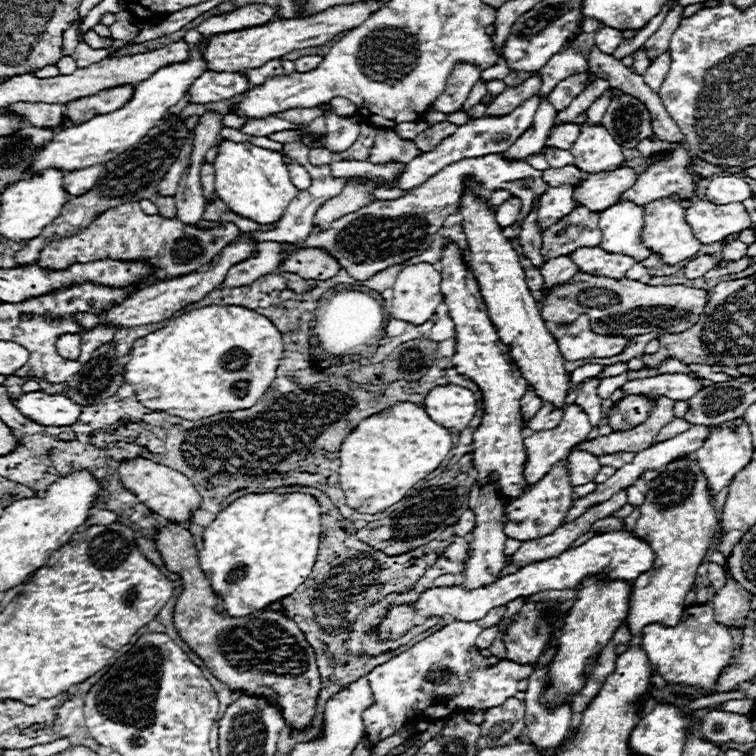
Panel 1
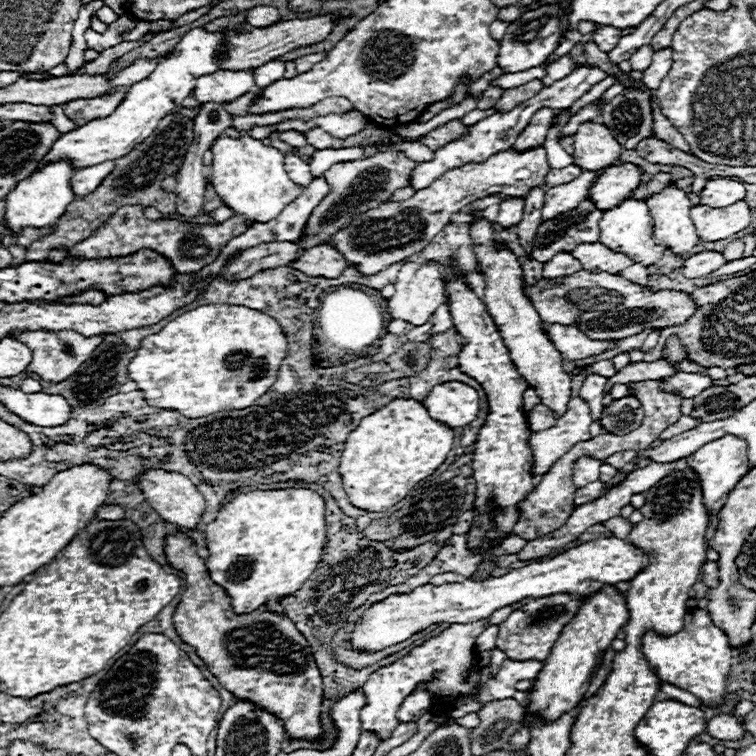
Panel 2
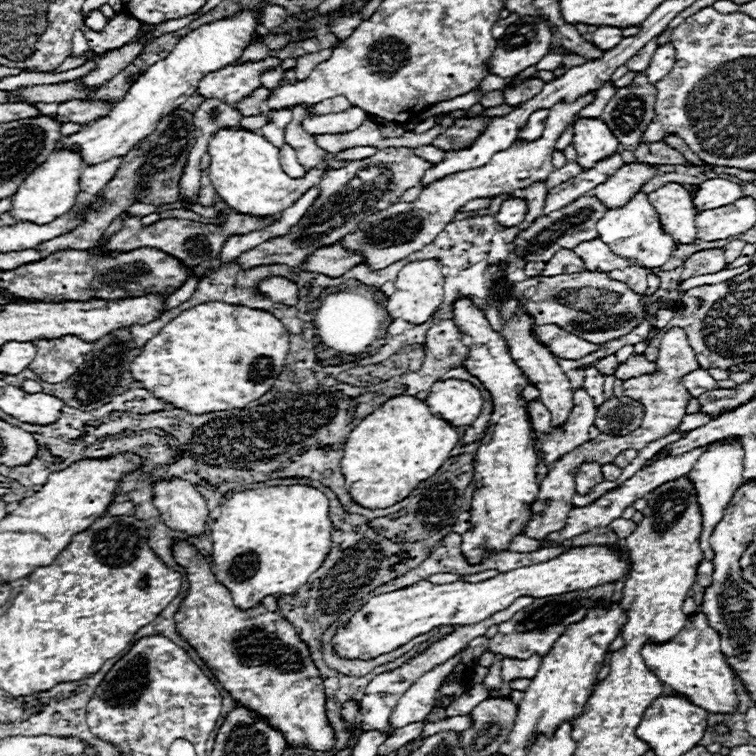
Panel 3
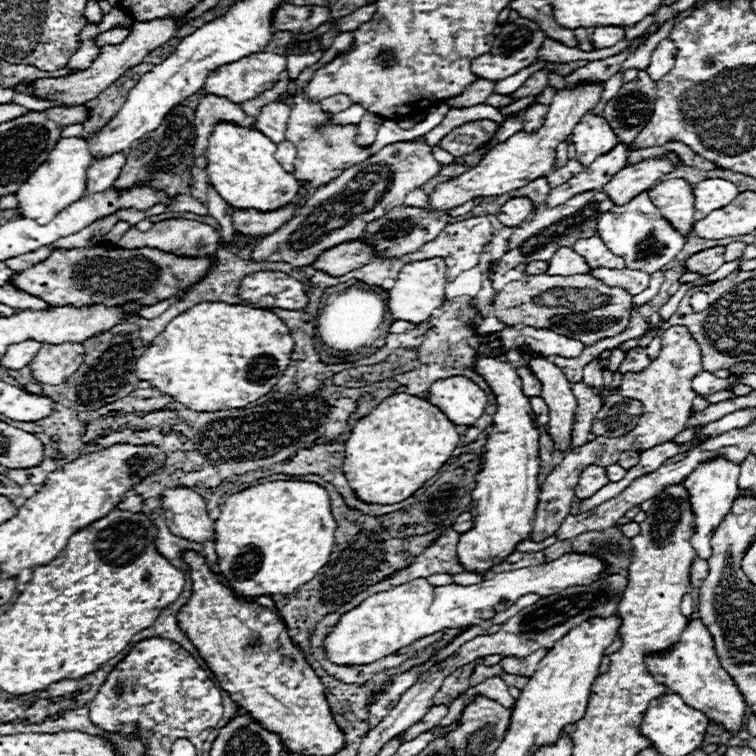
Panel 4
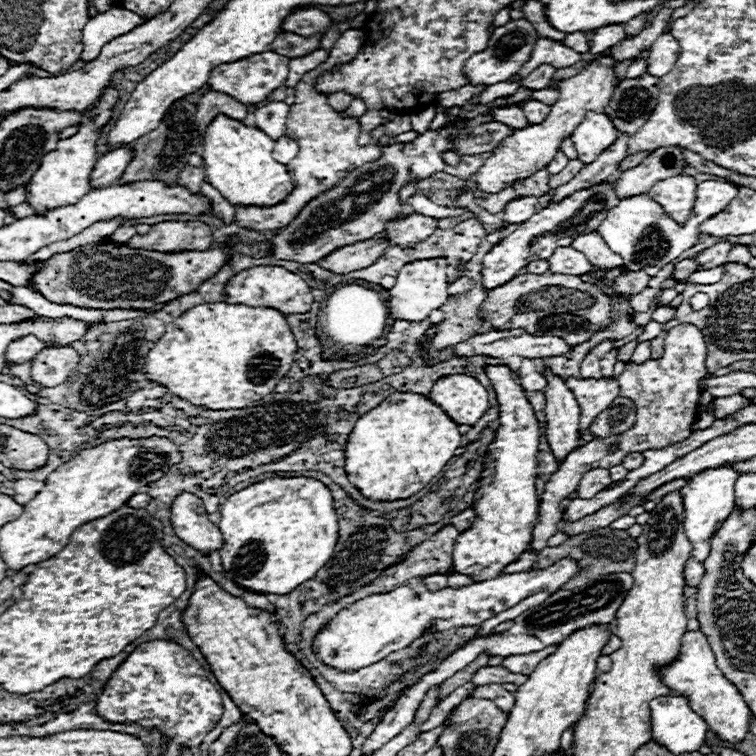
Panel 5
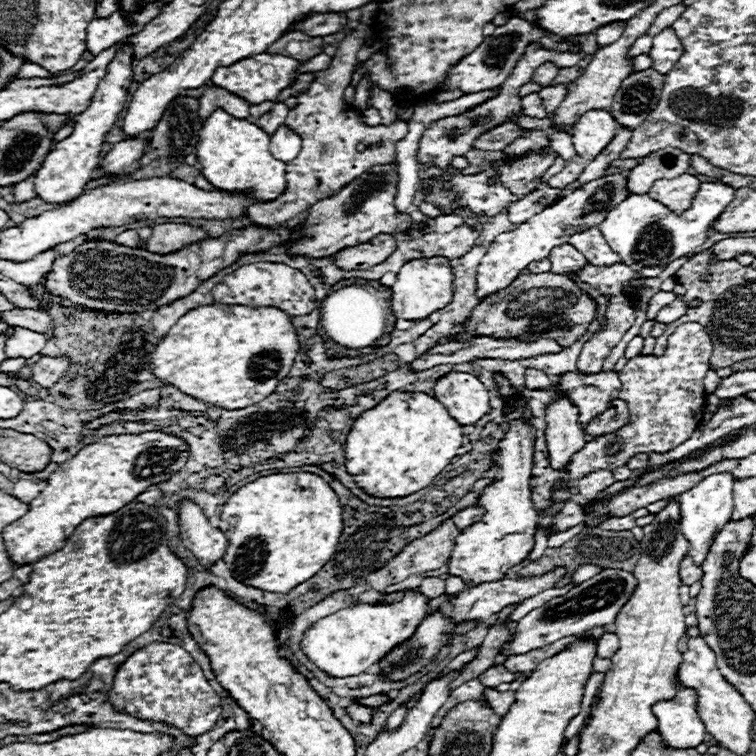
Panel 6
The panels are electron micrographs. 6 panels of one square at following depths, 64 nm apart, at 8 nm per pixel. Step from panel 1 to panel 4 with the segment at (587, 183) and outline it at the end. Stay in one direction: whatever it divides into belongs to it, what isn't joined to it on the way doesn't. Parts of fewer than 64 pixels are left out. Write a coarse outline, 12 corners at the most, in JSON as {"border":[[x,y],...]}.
{"border":[[678,156],[624,166],[600,190],[622,206],[672,172]]}

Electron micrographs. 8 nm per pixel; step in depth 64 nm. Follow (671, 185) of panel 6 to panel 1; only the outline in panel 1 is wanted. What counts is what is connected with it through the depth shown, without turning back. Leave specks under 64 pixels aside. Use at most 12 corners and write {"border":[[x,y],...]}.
{"border":[[676,198],[644,206],[642,244],[674,266],[698,254]]}

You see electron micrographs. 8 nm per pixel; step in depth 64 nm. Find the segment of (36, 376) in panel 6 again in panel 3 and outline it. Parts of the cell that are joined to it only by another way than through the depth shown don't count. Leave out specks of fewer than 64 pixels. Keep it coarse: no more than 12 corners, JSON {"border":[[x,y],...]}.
{"border":[[78,336],[36,338],[30,370],[64,382],[92,342]]}

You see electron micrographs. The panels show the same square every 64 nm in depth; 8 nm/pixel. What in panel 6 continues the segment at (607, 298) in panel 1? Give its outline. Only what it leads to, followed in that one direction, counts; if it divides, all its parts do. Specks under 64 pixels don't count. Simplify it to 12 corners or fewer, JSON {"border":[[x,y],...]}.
{"border":[[522,274],[466,334],[572,346],[598,314],[566,274]]}

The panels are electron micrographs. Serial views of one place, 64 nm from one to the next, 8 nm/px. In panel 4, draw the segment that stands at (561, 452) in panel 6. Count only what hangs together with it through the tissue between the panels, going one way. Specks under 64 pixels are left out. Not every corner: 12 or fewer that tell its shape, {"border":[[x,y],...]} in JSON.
{"border":[[520,356],[542,382],[548,434],[566,452],[576,410],[570,382],[554,362]]}

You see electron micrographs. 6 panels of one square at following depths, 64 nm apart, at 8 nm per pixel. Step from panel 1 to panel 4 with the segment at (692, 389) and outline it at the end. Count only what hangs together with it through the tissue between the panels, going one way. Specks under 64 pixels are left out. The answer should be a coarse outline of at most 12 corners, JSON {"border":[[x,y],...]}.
{"border":[[702,370],[692,378],[698,396],[714,390],[730,390],[734,376],[724,380]]}

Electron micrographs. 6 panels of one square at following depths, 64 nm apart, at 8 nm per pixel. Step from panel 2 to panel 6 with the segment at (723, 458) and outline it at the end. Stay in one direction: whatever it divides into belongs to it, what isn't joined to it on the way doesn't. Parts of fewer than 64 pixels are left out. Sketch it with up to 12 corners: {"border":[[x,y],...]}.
{"border":[[710,474],[678,496],[698,564],[730,520],[734,476]]}

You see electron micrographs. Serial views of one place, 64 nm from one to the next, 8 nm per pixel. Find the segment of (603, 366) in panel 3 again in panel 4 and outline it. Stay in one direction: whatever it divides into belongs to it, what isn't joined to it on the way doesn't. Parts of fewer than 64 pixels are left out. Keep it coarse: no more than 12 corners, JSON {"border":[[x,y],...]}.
{"border":[[617,348],[608,354],[606,370],[616,372],[627,353]]}

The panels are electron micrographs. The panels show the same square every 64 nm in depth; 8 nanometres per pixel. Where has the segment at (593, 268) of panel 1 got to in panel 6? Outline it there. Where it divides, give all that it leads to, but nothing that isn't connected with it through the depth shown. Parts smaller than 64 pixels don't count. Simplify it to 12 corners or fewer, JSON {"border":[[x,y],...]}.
{"border":[[596,226],[570,236],[570,244],[594,266],[622,258],[610,250]]}

